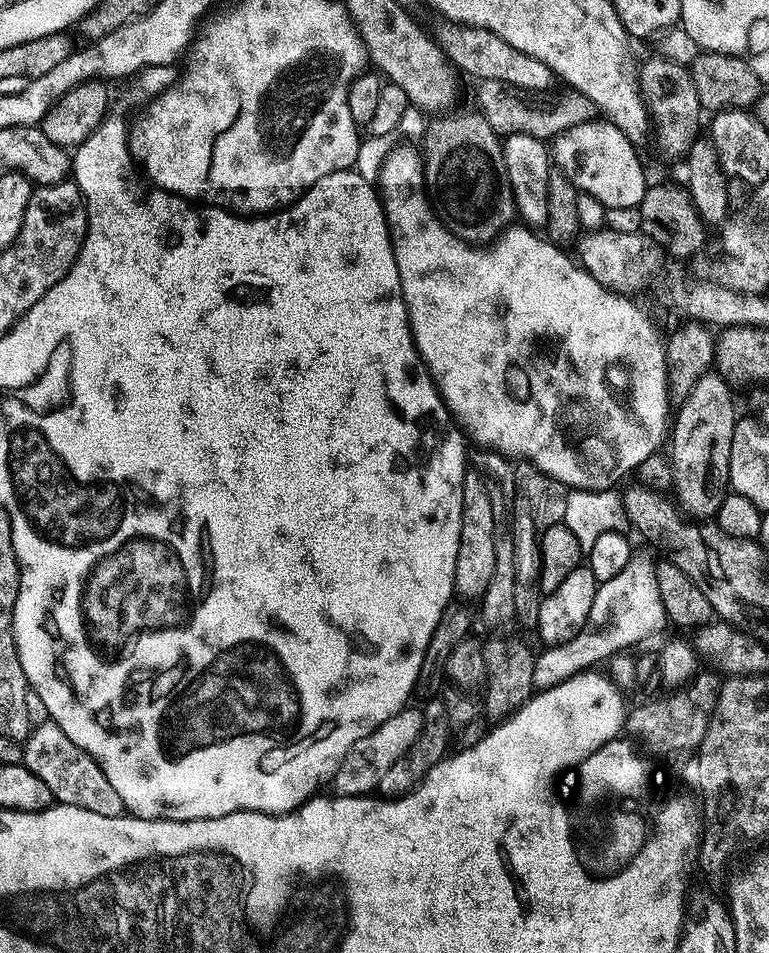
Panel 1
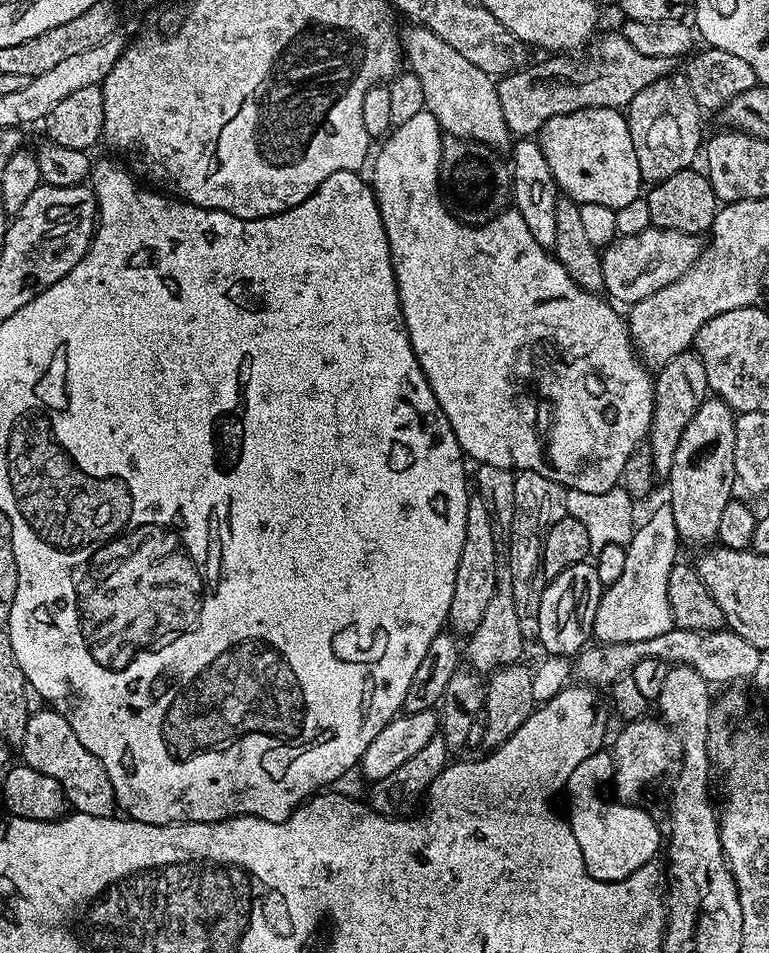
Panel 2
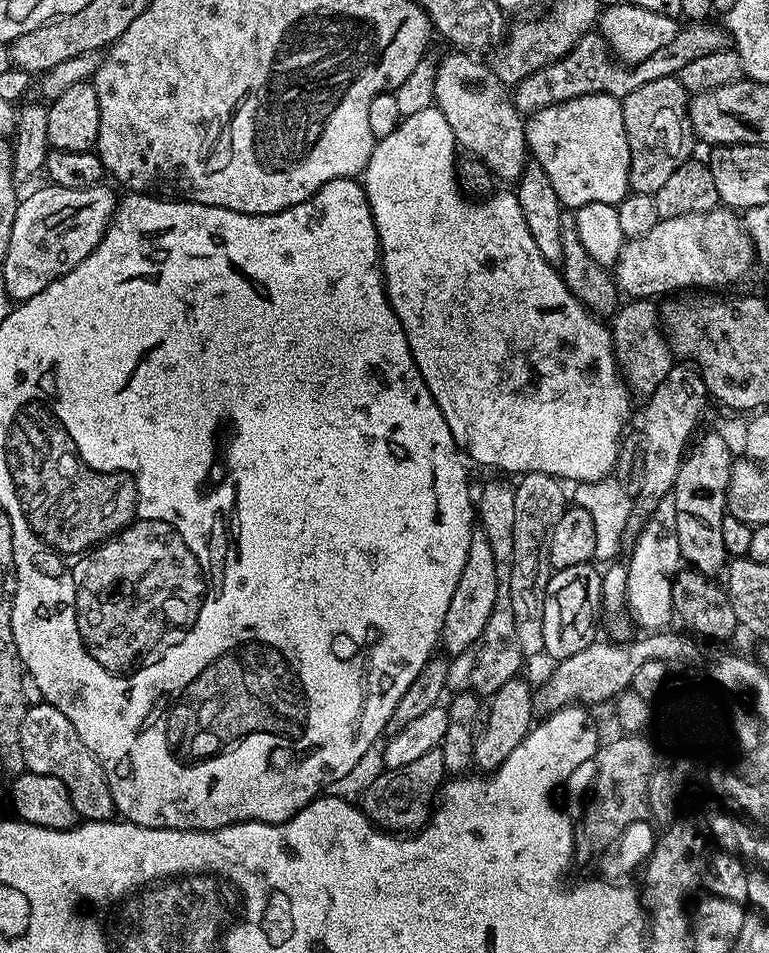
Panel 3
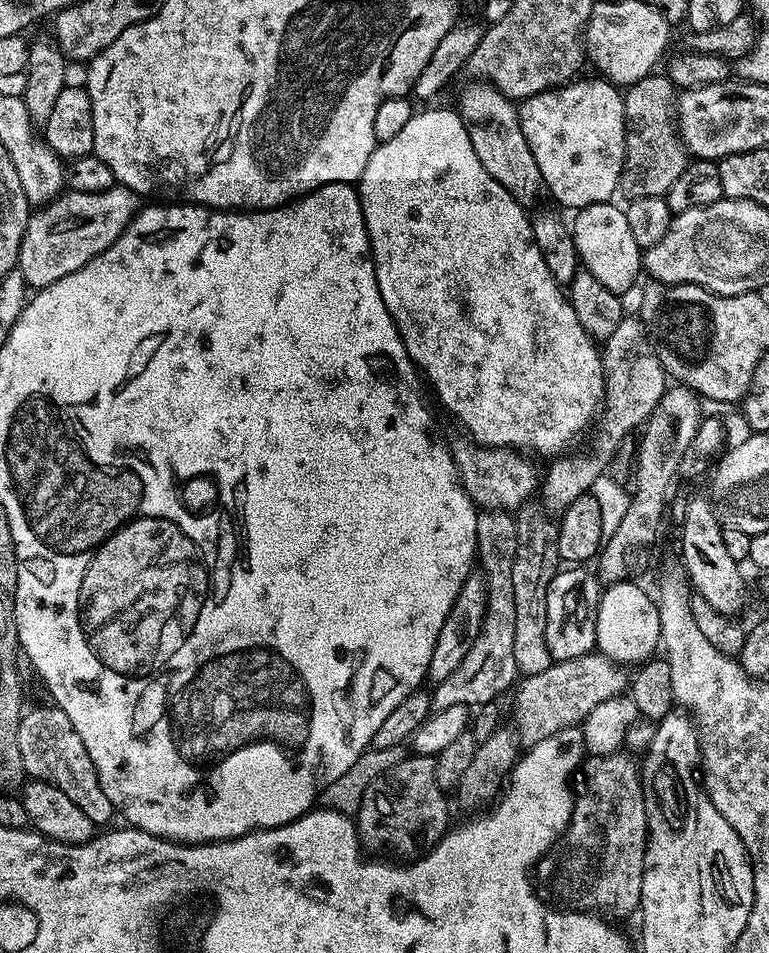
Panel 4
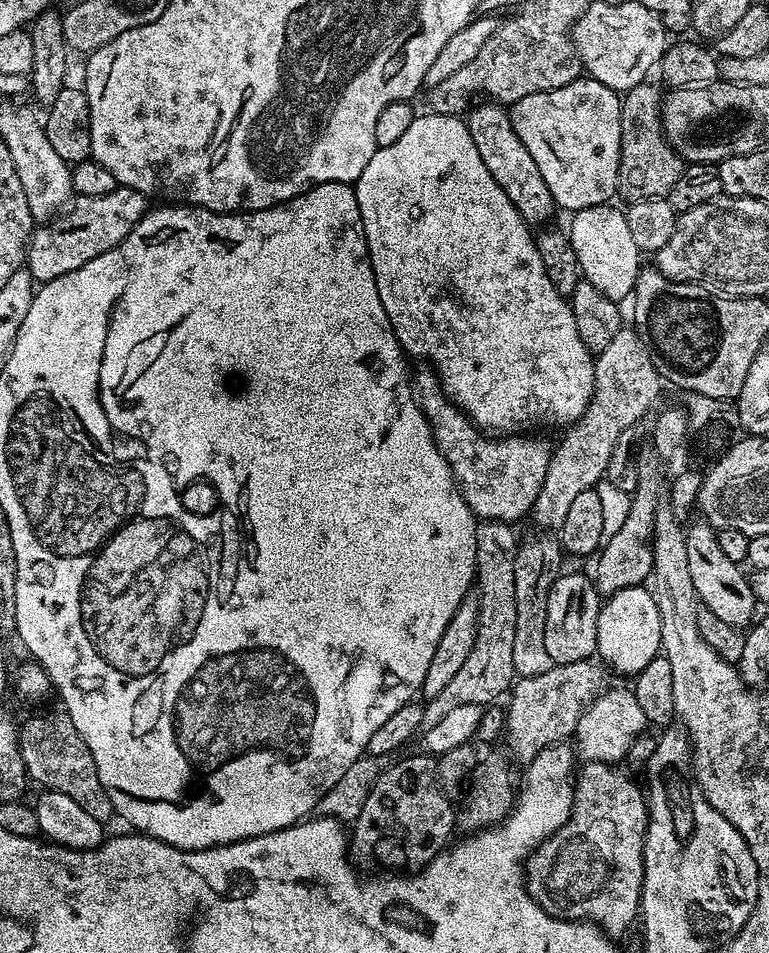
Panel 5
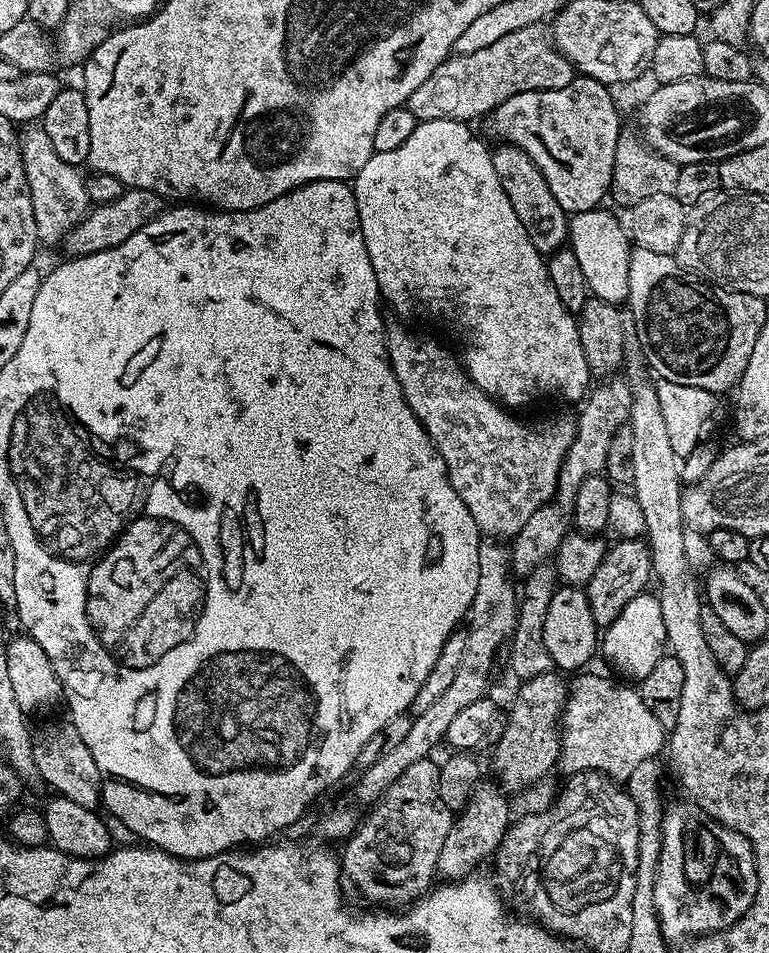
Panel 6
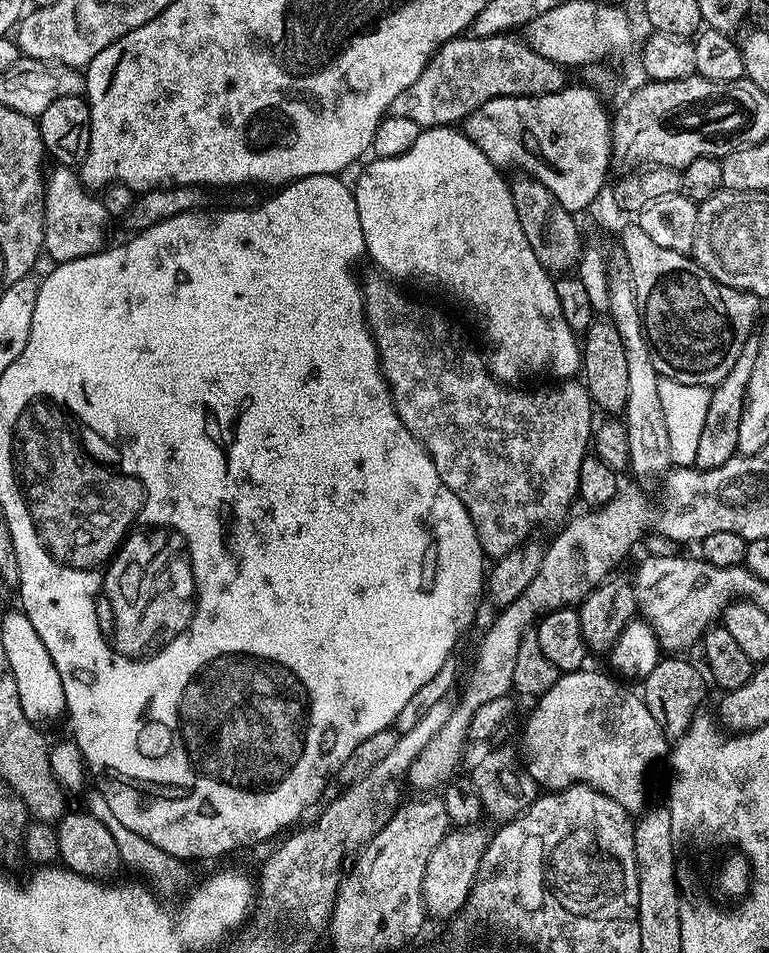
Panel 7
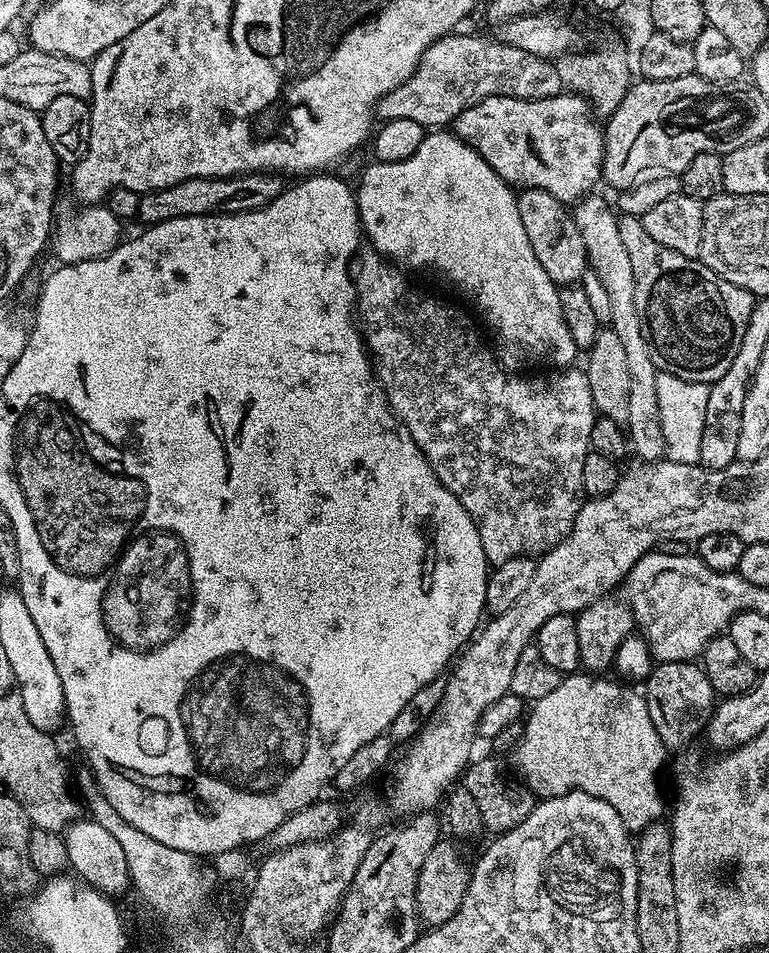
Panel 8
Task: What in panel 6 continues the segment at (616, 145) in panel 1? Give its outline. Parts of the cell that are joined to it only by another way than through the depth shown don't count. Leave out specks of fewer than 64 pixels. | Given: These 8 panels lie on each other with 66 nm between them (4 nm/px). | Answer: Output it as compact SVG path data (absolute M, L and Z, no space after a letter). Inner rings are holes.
M580 74L558 90L514 94L514 98L506 98L506 102L498 105L486 120L497 136L497 141L522 149L534 162L534 166L542 170L542 178L546 178L546 186L554 190L558 206L562 206L569 214L595 209L601 203L599 200L603 196L607 197L610 192L615 147L622 121L616 109L616 100L608 92L611 92L609 85Z

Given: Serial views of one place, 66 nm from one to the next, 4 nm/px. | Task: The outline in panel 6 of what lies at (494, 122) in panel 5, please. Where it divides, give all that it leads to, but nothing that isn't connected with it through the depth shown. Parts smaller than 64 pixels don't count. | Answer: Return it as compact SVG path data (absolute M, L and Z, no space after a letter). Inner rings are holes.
M501 143L500 149L492 152L494 170L502 182L502 190L506 190L506 198L510 198L510 206L518 214L518 222L526 230L530 242L542 254L551 254L565 247L569 239L569 213L558 206L558 198L554 198L554 190L546 186L546 178L542 178L542 170L534 166L534 162L520 148L513 144Z

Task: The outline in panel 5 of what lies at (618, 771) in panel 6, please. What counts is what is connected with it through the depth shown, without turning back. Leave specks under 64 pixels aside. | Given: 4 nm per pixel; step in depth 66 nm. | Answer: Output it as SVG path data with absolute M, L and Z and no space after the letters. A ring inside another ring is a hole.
M627 687L612 688L600 693L591 706L582 714L574 733L574 748L593 764L611 764L623 761L628 755L631 744L646 732L648 720L638 706L638 699Z

